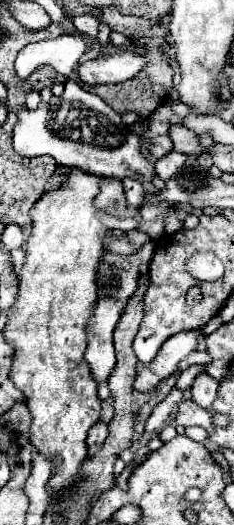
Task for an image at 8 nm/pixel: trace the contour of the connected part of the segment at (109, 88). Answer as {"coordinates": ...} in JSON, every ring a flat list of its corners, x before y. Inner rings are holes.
{"coordinates":[[158,49,150,51,146,55,146,59,148,59,148,65,144,67,144,75,130,79,126,83,126,91,124,91,124,83,110,83,110,85,94,85,94,93,100,95,120,115,134,111,140,119,148,119,154,113,154,109,168,99,168,91,170,91,170,85,172,85,172,69]]}

